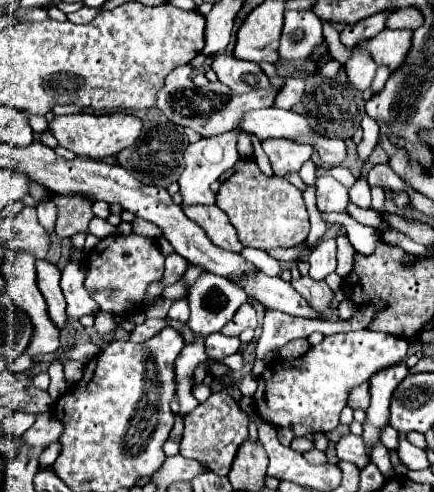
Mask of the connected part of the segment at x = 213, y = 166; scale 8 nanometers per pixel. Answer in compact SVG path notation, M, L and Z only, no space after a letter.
M231 130L225 132L221 136L213 136L213 138L201 138L195 144L189 144L185 150L185 170L179 178L179 186L181 186L181 196L183 202L181 206L195 206L195 204L215 204L215 192L209 188L211 182L215 182L223 172L227 172L239 158L237 152L237 138L239 138L239 130Z

